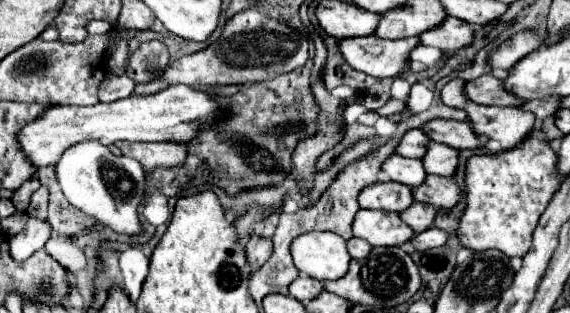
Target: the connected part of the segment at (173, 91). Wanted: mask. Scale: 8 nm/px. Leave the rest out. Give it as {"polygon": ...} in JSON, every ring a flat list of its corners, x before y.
{"polygon":[[183,84,169,86,151,96,131,94,115,102,99,102,95,106,51,106,41,116,25,124,17,132,17,142,33,166,49,166,61,158,69,144,83,140,99,140,109,146,117,140,127,142,187,142,199,126,211,122,219,114,217,104,209,92,193,90]]}

